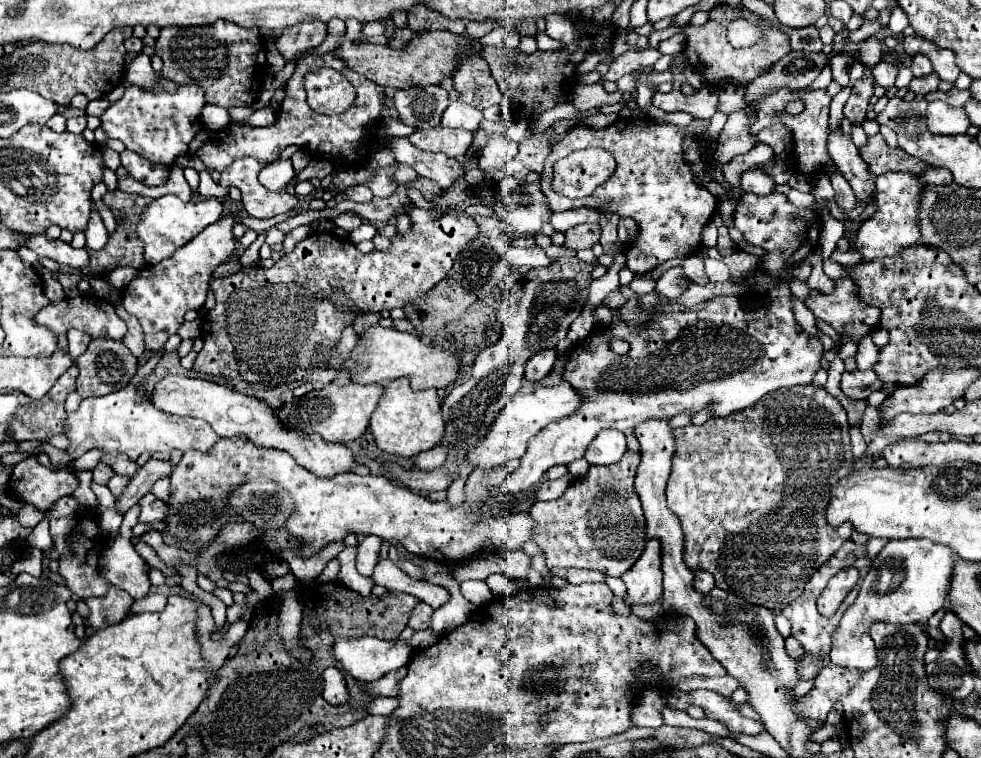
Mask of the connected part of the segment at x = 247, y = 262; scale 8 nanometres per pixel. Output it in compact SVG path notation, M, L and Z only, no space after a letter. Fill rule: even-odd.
M268 231L258 233L256 241L254 241L250 247L246 247L246 251L240 255L240 263L242 263L244 267L258 267L258 263L260 263L258 249L262 247L262 243L264 243L264 239L266 239L266 233L268 233Z

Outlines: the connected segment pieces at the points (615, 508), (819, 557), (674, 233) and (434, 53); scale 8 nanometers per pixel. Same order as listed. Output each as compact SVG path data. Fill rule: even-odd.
M626 451L624 457L606 467L590 467L586 477L576 479L560 499L554 501L534 501L530 507L530 517L536 521L534 541L546 555L548 569L554 567L584 567L594 569L610 577L622 577L628 567L640 559L646 543L646 519L640 507L640 499L634 491L634 475L638 469L638 453Z
M806 383L804 387L764 395L756 407L728 417L674 429L676 455L672 457L666 499L684 531L684 563L692 571L712 573L716 587L744 597L746 603L780 611L794 601L812 573L852 535L850 523L832 529L824 519L830 487L852 471L854 457L848 427L840 401L822 385Z
M630 117L630 119L618 119L604 129L592 129L592 127L586 127L586 125L572 127L558 143L554 143L550 155L546 157L546 163L544 163L542 191L548 199L548 207L552 211L568 211L568 209L576 209L576 207L590 207L590 209L596 209L600 213L614 213L620 219L622 217L634 219L638 223L640 231L638 231L636 241L626 247L626 267L634 273L646 273L646 271L658 267L658 263L692 255L700 247L702 227L706 223L710 223L710 219L716 211L716 197L706 195L706 189L696 185L696 181L692 177L692 171L690 171L690 165L682 157L682 139L684 139L686 131L690 131L694 135L700 133L706 127L706 123L708 123L706 119L694 119L692 125L688 129L684 129L684 127L670 125L670 123L650 123L650 121L644 121L644 119ZM586 147L602 147L602 149L610 151L616 157L616 163L618 163L614 175L604 185L600 185L600 191L594 191L586 199L558 199L558 195L550 187L552 165L558 159L566 157L568 153L578 151L578 149L586 149Z
M420 31L408 41L406 47L394 49L390 45L374 45L368 41L350 41L348 35L342 35L340 47L332 55L340 57L352 71L368 77L370 81L386 89L404 89L412 85L430 85L440 83L444 75L452 75L456 69L456 49L464 43L462 35L450 31Z

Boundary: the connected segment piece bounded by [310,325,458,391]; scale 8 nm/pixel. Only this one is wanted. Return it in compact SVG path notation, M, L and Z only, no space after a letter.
M380 325L370 327L360 333L356 339L356 347L348 353L348 357L340 355L338 345L314 345L312 367L332 367L336 371L348 371L352 381L370 385L370 383L386 383L398 377L408 377L414 391L428 387L448 387L458 377L458 359L452 353L442 351L440 347L424 345L416 335L402 333L398 329L384 329Z

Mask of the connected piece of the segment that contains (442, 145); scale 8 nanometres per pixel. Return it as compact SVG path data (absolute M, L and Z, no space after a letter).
M434 127L434 129L416 129L410 137L410 143L424 151L442 151L448 157L460 157L472 145L472 133L464 129Z

